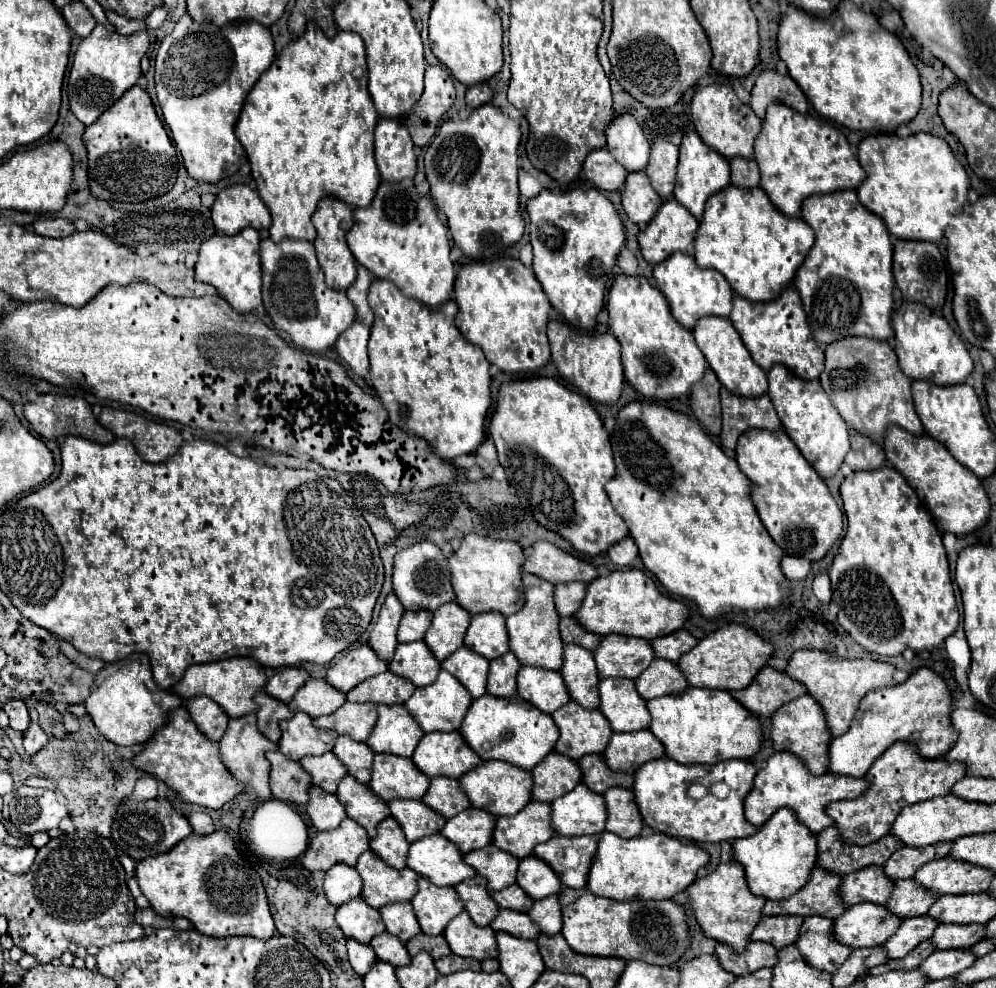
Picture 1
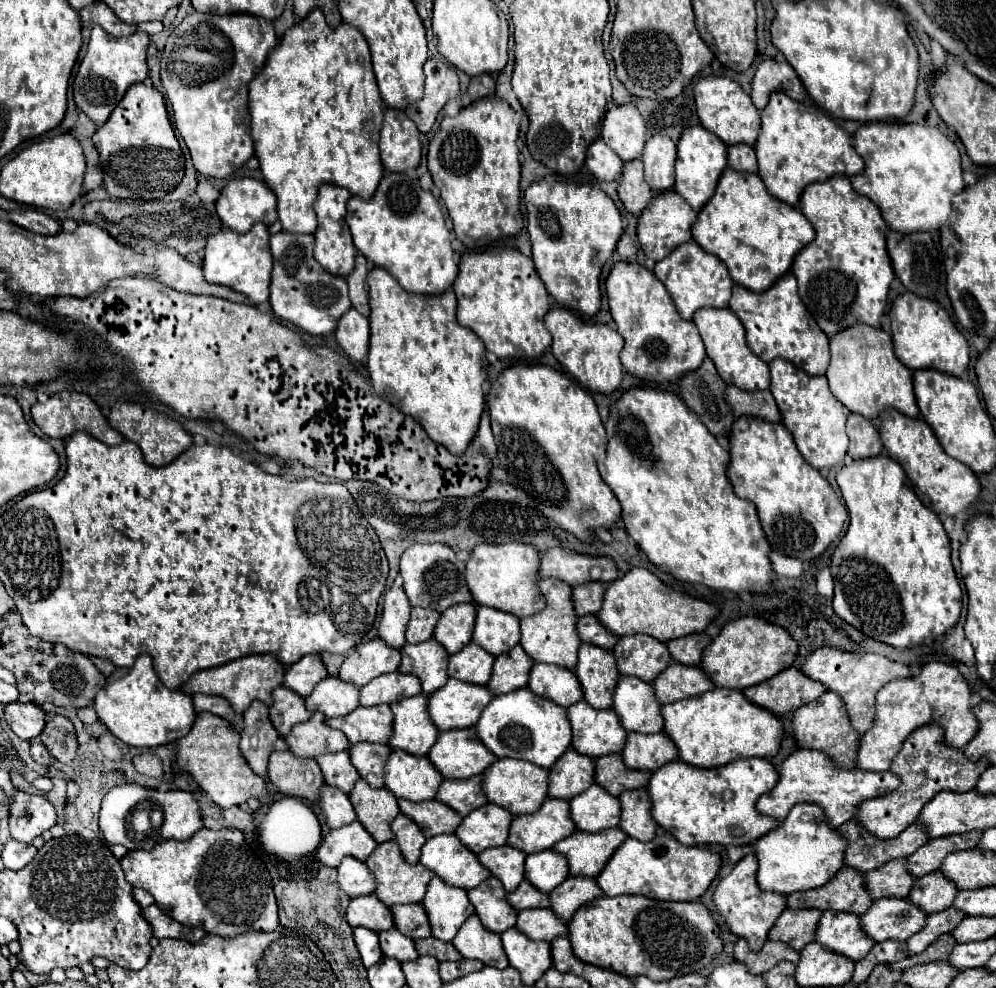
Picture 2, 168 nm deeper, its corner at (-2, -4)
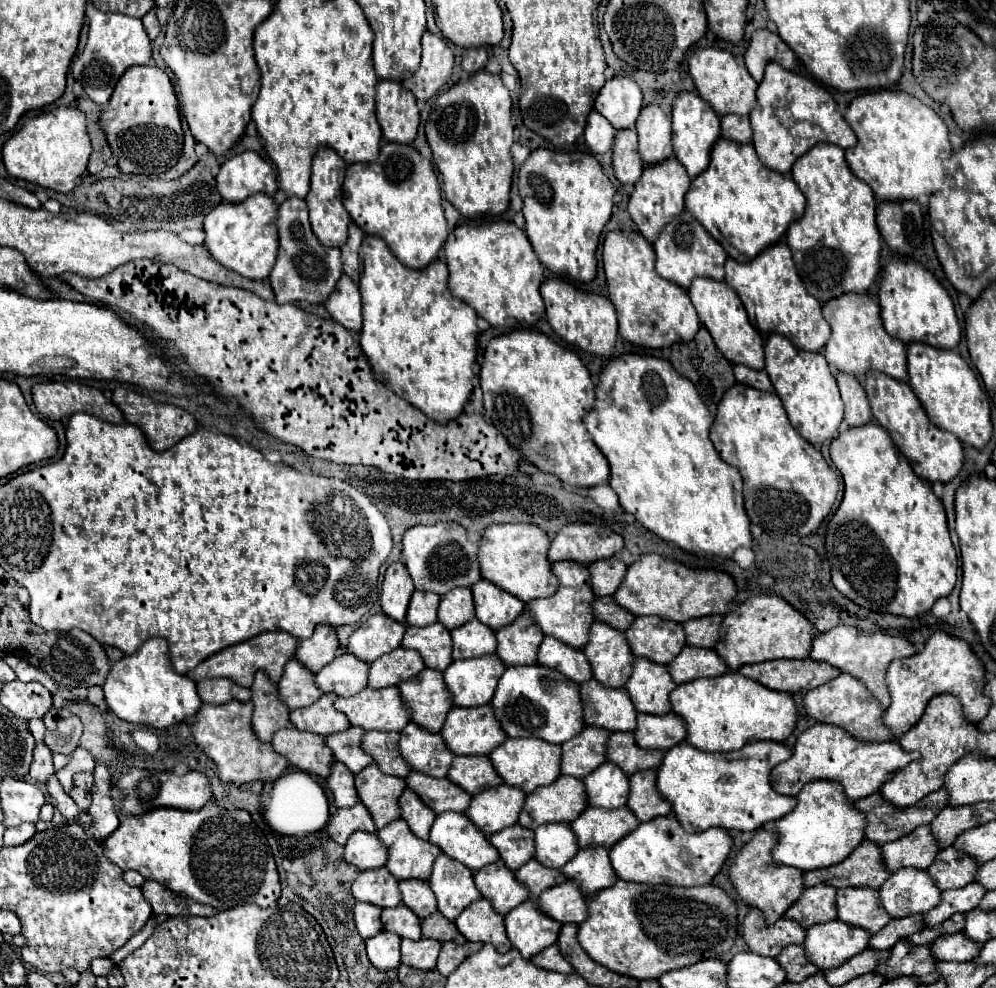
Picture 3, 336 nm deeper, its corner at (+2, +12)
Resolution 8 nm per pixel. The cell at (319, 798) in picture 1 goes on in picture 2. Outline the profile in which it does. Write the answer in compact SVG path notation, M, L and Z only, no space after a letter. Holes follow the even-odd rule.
M324 784L320 788L320 810L330 828L340 828L356 820L354 808L350 808L350 798L344 792L338 792L338 788Z

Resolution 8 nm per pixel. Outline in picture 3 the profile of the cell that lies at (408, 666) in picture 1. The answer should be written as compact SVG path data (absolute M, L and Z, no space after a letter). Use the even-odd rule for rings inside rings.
M434 622L430 626L422 626L422 628L408 626L402 646L418 650L428 668L446 670L452 664L450 630L440 622Z

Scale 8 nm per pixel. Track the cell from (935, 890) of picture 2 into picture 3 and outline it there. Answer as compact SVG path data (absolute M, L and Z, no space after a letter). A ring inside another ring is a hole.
M944 848L938 852L934 864L930 864L928 872L938 882L938 888L950 890L970 884L978 868L980 866L972 856L958 852L956 848Z

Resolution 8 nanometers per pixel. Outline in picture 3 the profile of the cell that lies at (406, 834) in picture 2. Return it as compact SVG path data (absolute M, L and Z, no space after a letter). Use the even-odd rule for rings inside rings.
M406 788L404 794L400 796L400 808L402 808L402 818L408 820L410 830L418 838L428 840L428 834L430 834L430 828L432 828L432 822L434 822L436 814L410 788Z

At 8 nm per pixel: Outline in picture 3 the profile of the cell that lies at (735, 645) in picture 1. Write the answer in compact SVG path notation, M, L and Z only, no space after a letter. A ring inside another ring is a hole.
M772 594L752 596L734 612L726 614L720 632L722 636L714 648L732 670L774 658L808 658L814 640L814 624L784 598Z

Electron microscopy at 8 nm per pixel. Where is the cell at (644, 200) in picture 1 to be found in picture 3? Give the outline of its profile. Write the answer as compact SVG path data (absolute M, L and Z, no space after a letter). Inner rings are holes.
M618 130L614 138L614 174L622 184L634 184L642 170L644 162L638 154L638 136L636 130Z

